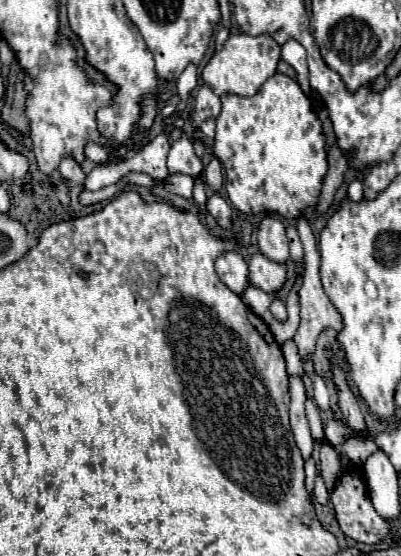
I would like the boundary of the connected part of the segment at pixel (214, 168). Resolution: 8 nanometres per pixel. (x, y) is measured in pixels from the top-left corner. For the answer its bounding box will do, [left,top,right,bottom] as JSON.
[204,158,224,191]

